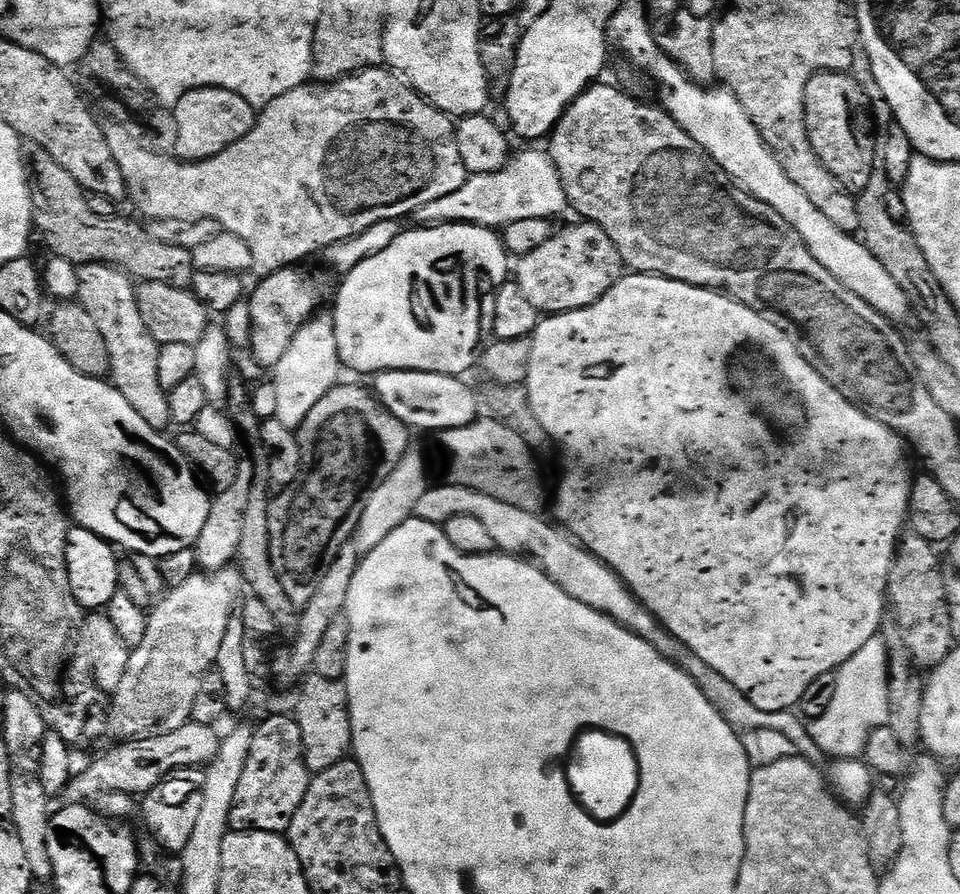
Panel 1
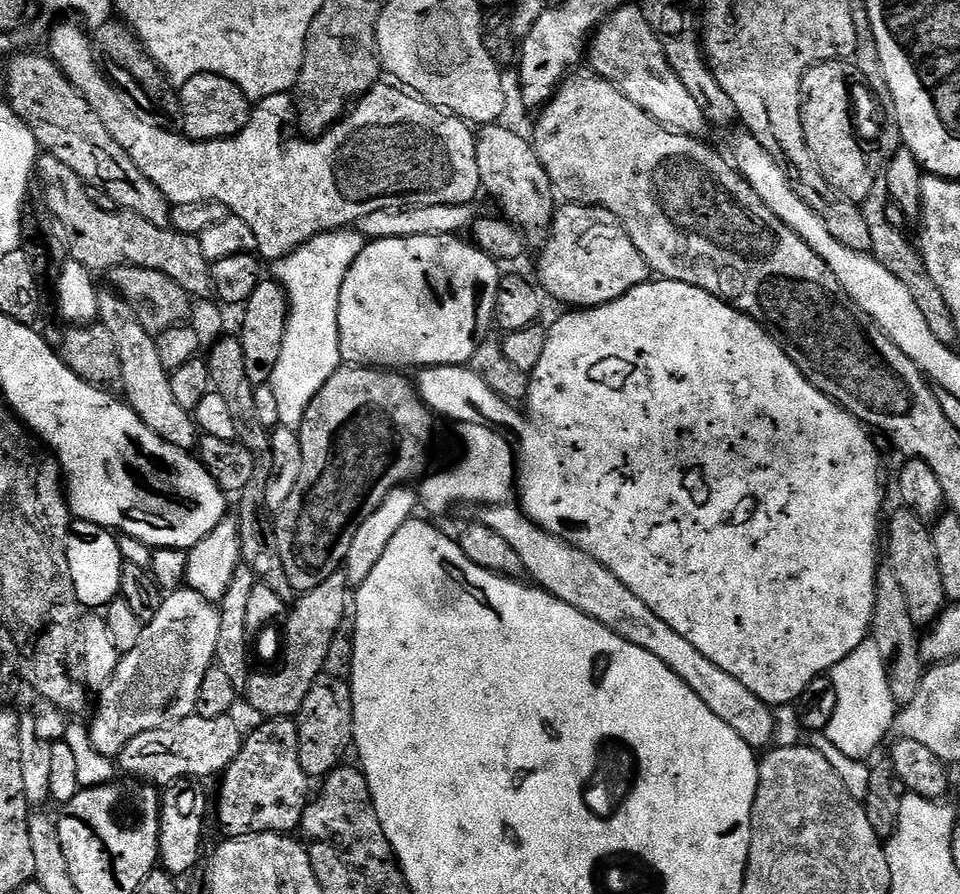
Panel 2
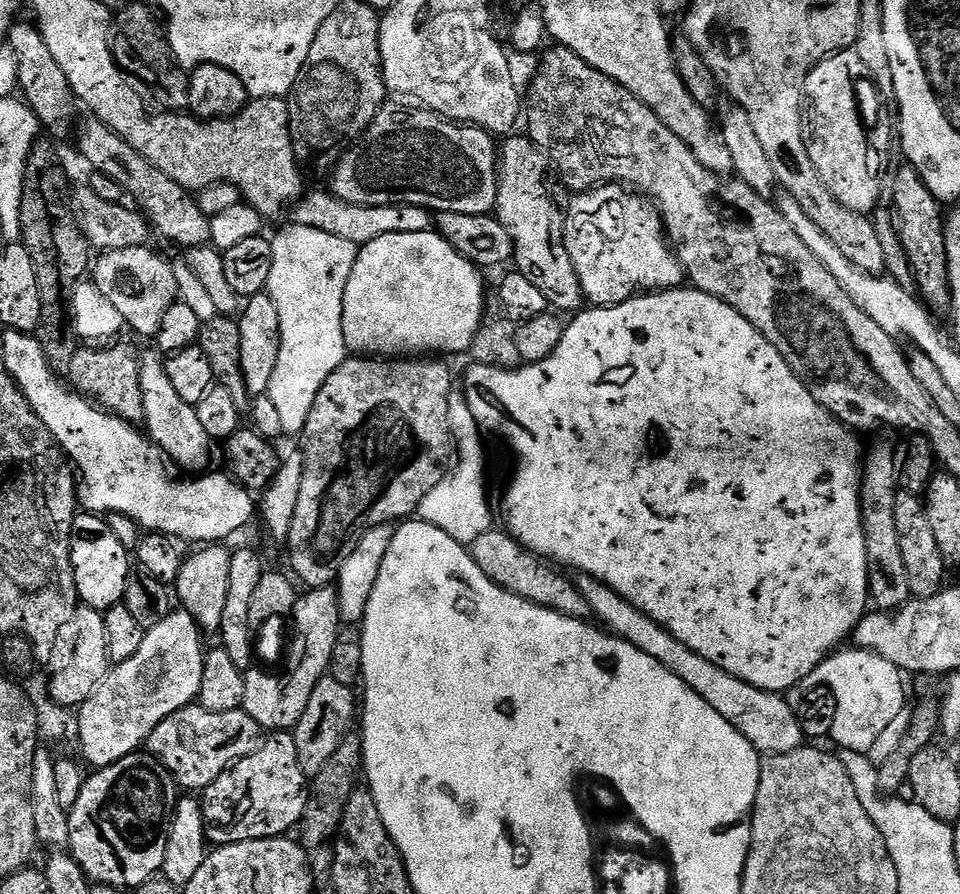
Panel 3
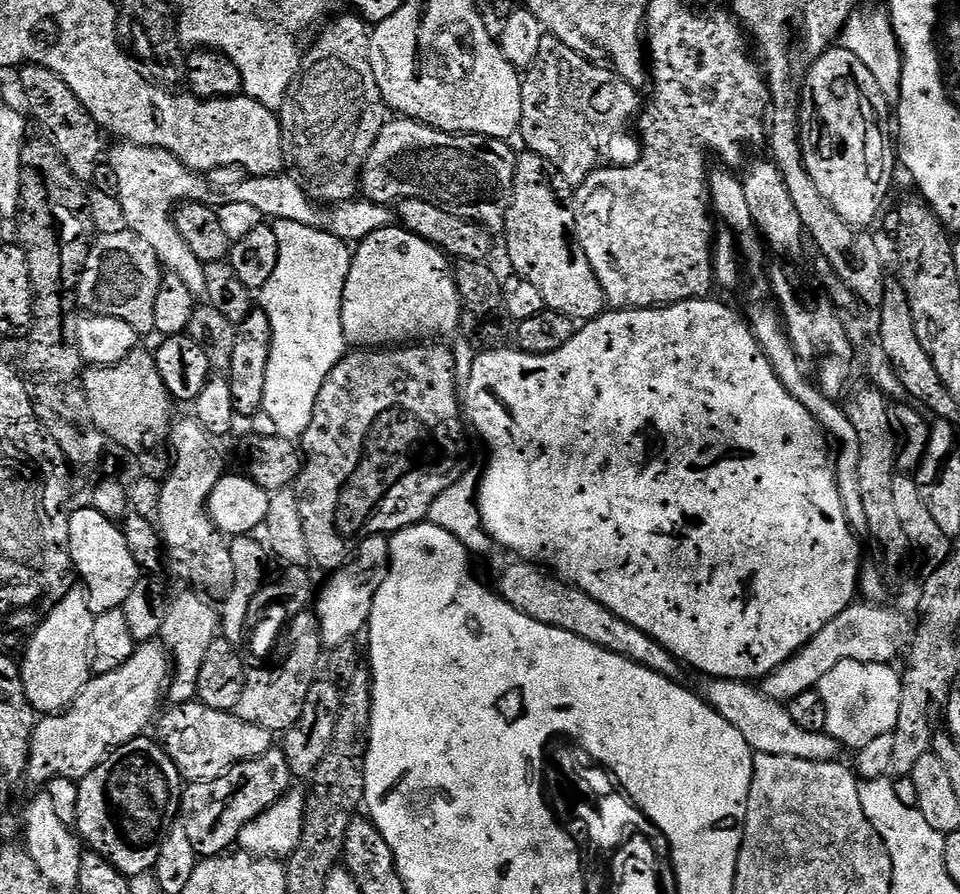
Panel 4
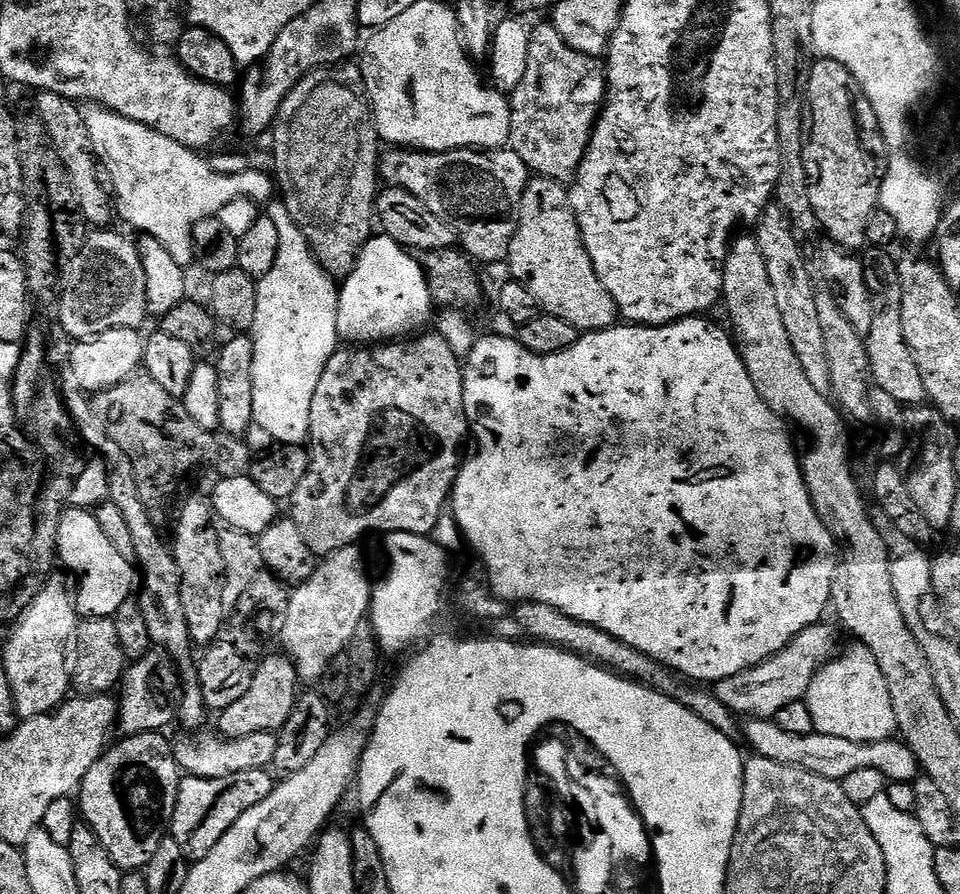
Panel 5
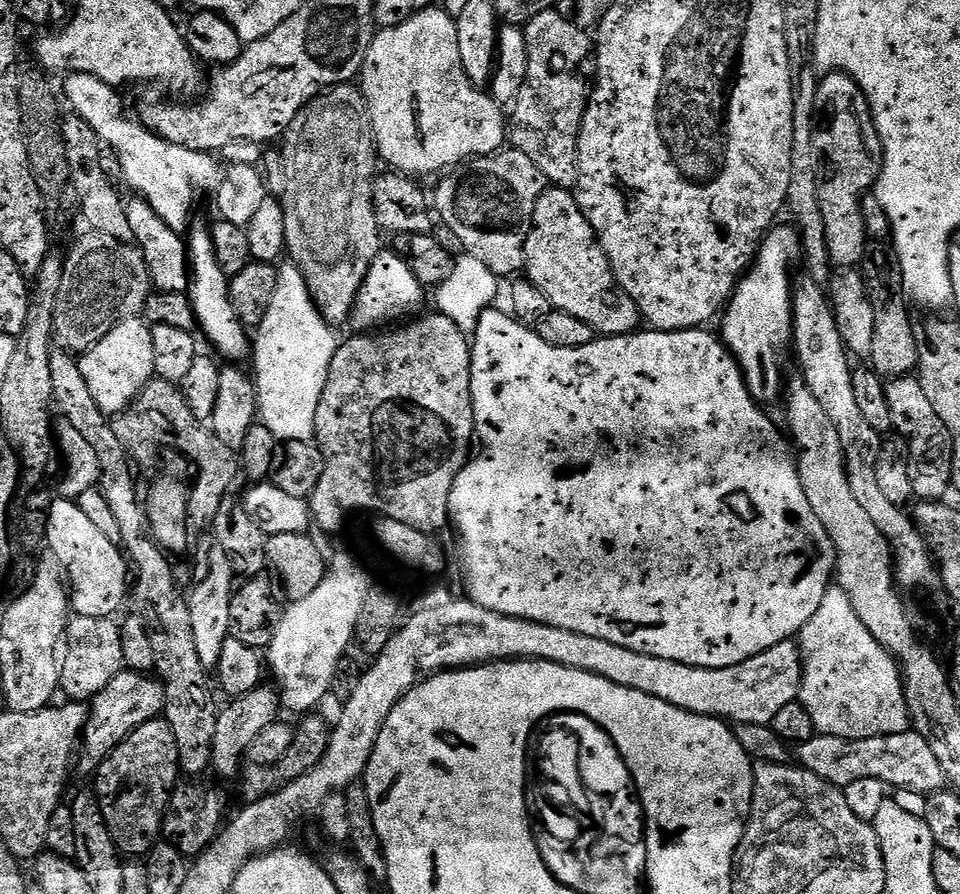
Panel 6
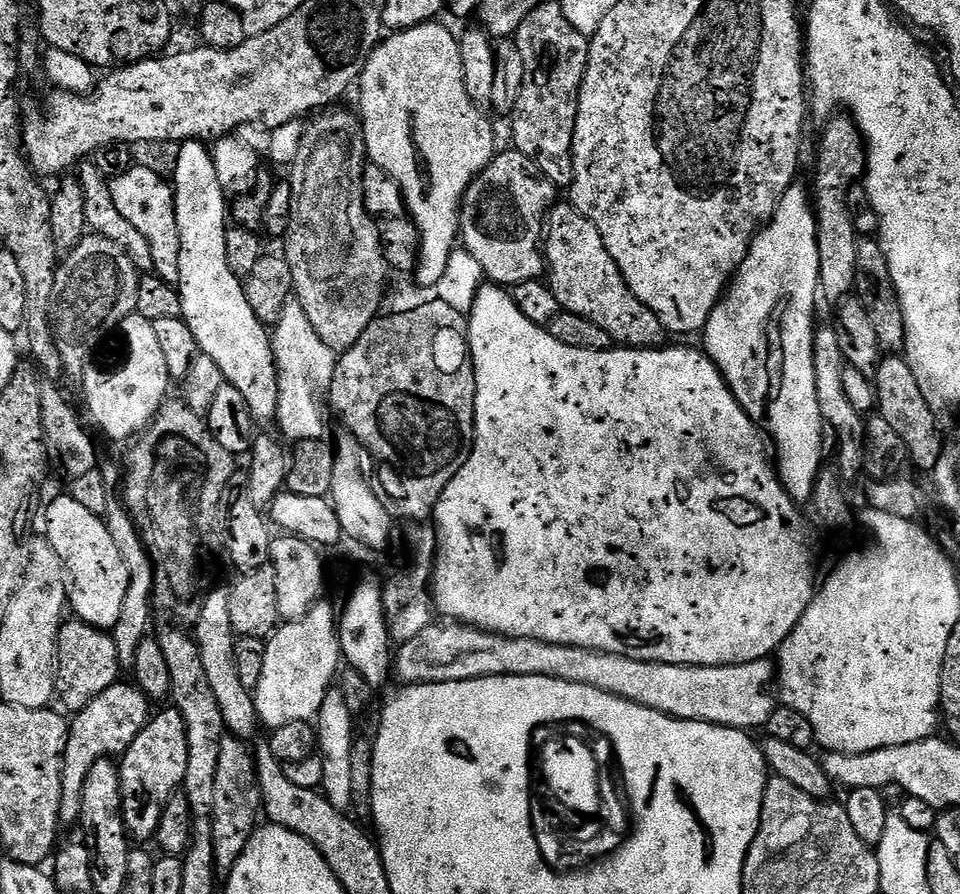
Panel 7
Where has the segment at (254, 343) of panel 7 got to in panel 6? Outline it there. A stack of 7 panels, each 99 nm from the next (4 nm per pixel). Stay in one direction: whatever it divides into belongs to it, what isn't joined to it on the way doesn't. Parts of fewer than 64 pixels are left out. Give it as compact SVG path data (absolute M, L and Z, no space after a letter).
M193 227L188 234L188 263L192 281L189 283L188 297L195 310L197 325L208 335L208 340L225 356L228 362L244 362L249 359L250 336L247 328L234 313L233 304L229 300L229 277L218 266L217 255L214 254L212 233L207 227Z

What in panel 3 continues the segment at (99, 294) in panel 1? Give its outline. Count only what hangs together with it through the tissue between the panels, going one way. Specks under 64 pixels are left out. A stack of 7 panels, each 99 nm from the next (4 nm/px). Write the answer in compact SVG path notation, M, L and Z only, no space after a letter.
M143 351L139 357L139 386L142 388L145 431L173 465L178 464L188 474L203 473L209 469L207 466L212 441L203 429L202 422L198 420L195 407L175 393L174 386L166 375L163 357L157 351L151 351Z

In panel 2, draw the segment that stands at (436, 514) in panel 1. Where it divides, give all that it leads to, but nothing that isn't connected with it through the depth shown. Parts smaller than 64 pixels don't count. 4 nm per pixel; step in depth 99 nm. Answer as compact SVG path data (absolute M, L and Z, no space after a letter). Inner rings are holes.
M509 502L504 504L486 504L475 509L475 519L486 525L494 534L499 534L508 545L518 553L521 569L528 572L527 579L535 587L543 588L554 598L566 602L566 606L574 606L582 614L601 622L607 629L613 630L620 638L641 646L656 658L661 659L738 734L754 750L764 750L773 743L775 718L773 709L762 702L738 678L730 678L726 670L718 670L710 658L702 658L702 654L686 641L686 638L675 633L662 618L653 614L644 602L637 597L618 578L602 566L590 554L567 544L562 538L550 534L525 514L523 507ZM516 507L516 508L515 508ZM768 744L768 745L767 745Z

